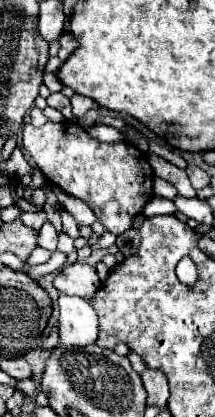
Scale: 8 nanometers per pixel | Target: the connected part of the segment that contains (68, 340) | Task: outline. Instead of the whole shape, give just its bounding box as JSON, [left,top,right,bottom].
[59,294,97,348]

